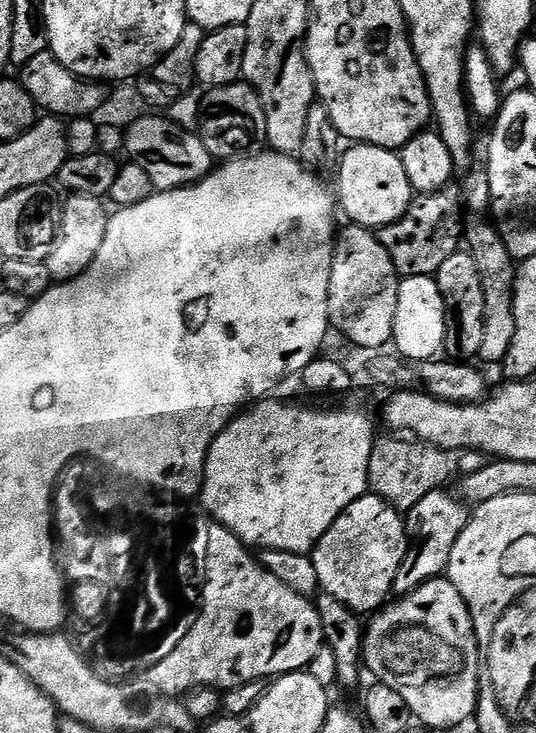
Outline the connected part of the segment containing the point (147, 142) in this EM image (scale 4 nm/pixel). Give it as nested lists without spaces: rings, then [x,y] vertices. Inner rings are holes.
[[[143,114],[124,128],[123,151],[128,152],[127,159],[142,166],[150,174],[150,182],[157,192],[169,192],[175,188],[184,188],[196,184],[207,176],[214,167],[214,158],[202,142],[202,138],[193,129],[183,128],[167,115],[150,116]]]

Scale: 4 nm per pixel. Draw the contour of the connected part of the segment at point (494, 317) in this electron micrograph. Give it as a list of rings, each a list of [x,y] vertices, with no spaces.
[[[473,163],[466,173],[466,184],[462,186],[462,204],[474,215],[467,217],[462,228],[462,236],[466,241],[467,251],[471,252],[478,274],[482,278],[482,298],[484,299],[484,329],[482,330],[482,346],[479,359],[502,362],[510,350],[510,342],[514,342],[514,285],[518,271],[517,261],[513,260],[510,250],[506,250],[506,242],[500,236],[500,229],[485,213],[492,207],[490,198],[490,178],[488,169],[483,163]]]

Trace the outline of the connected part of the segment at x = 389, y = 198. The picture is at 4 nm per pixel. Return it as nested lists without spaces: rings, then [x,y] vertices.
[[[353,143],[348,153],[345,151],[339,157],[338,169],[340,173],[336,176],[334,192],[338,197],[338,208],[341,213],[349,216],[353,225],[361,228],[371,228],[379,230],[390,226],[394,222],[401,220],[406,214],[406,210],[412,205],[414,193],[410,186],[410,178],[406,178],[406,170],[400,161],[399,151],[382,146],[370,146],[369,144]]]

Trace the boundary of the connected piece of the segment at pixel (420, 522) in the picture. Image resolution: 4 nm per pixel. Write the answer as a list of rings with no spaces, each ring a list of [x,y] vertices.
[[[448,490],[431,492],[406,514],[408,549],[402,558],[402,566],[398,566],[394,585],[397,593],[412,592],[427,580],[435,580],[447,573],[452,547],[468,525],[470,515],[469,505],[463,499],[453,496]]]

